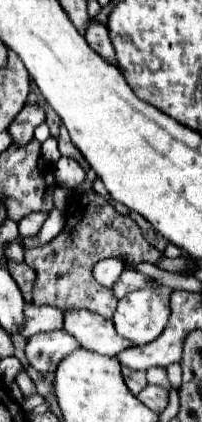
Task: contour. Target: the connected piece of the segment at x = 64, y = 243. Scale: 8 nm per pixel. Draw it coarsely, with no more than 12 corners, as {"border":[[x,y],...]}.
{"border":[[93,189],[71,193],[63,231],[25,249],[33,303],[111,319],[95,263],[163,253]]}

